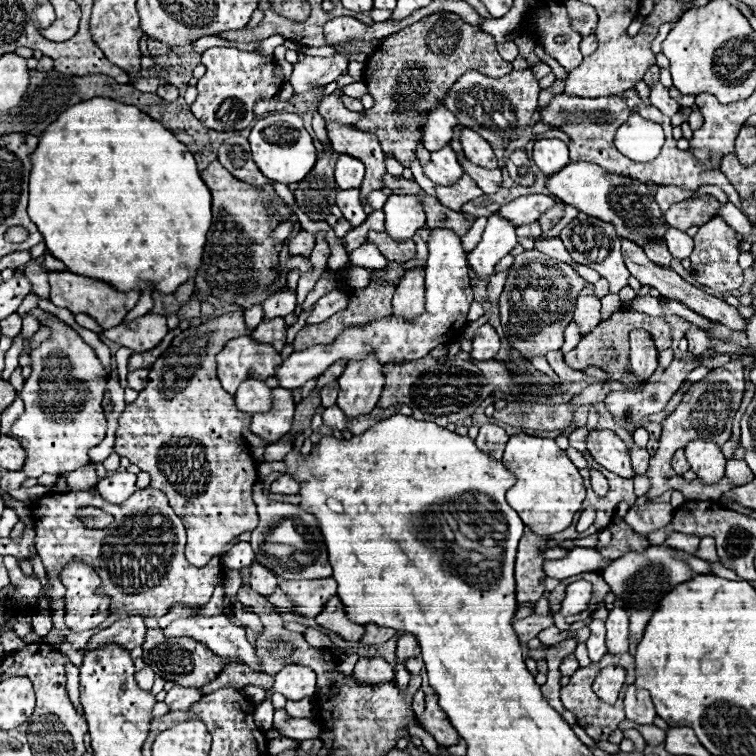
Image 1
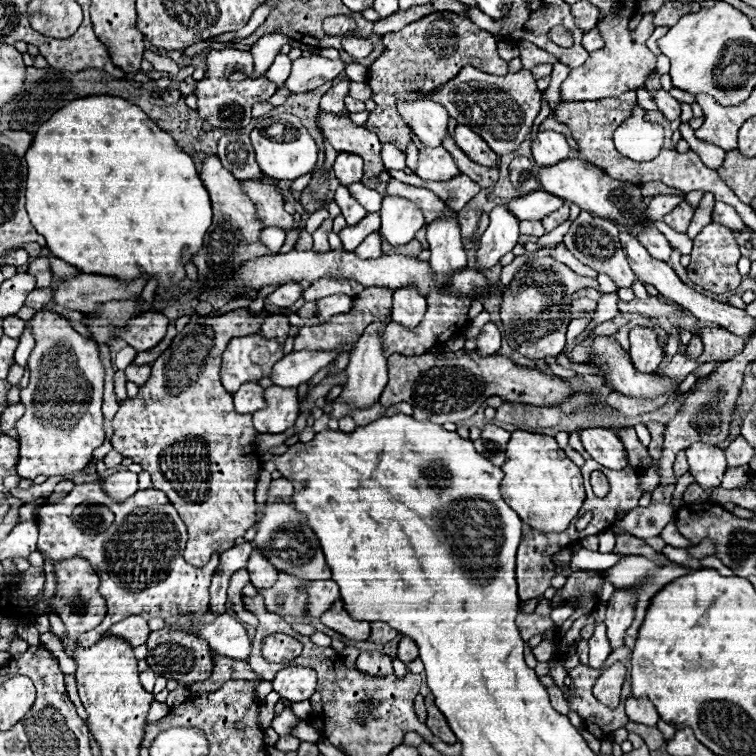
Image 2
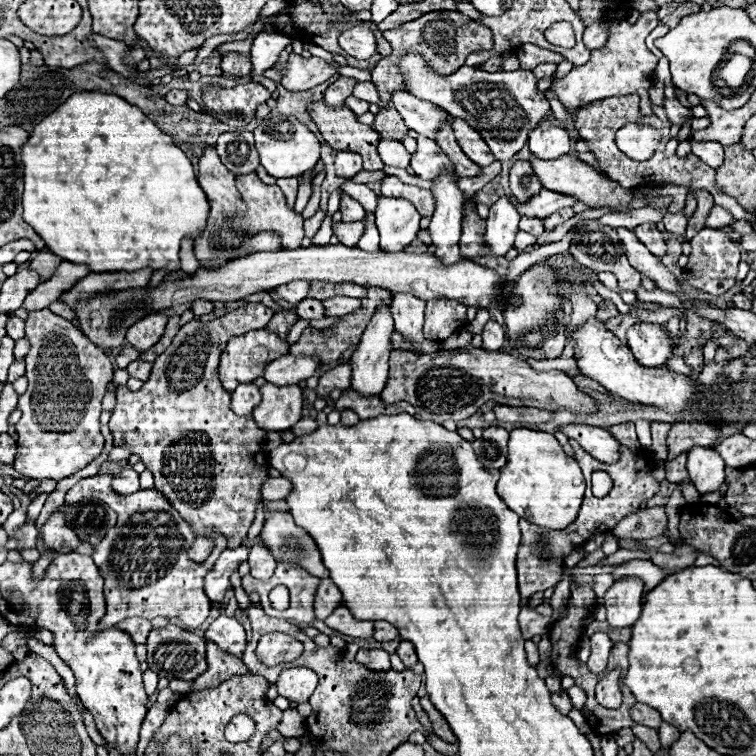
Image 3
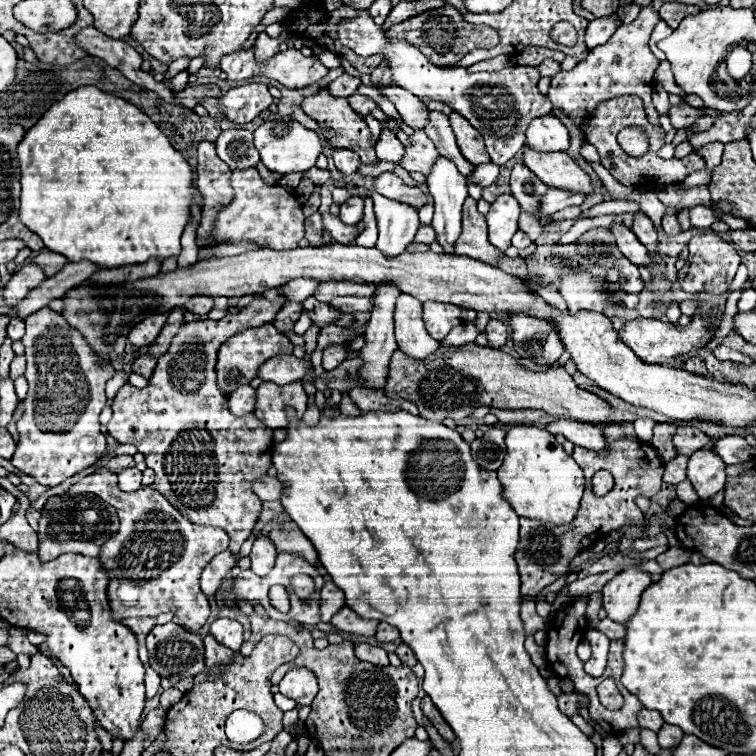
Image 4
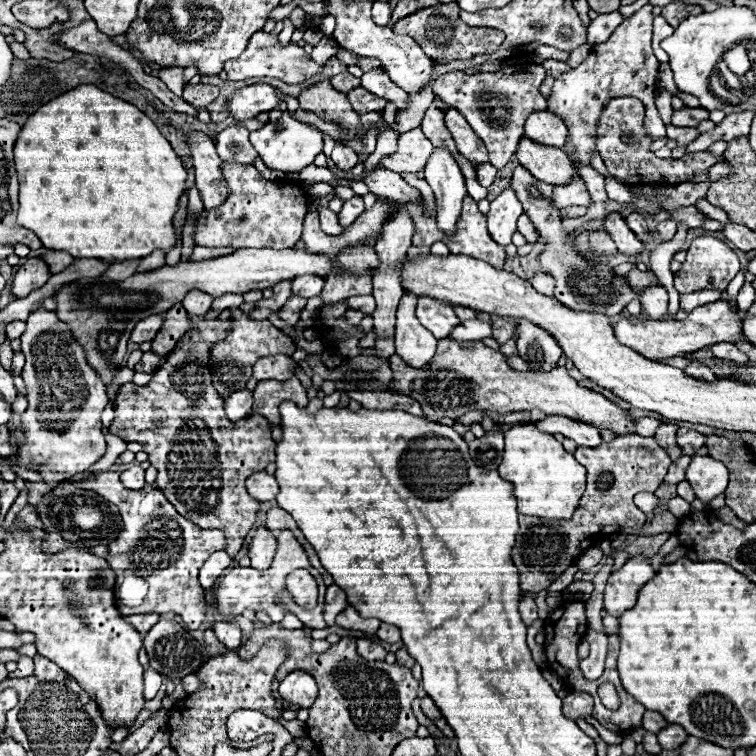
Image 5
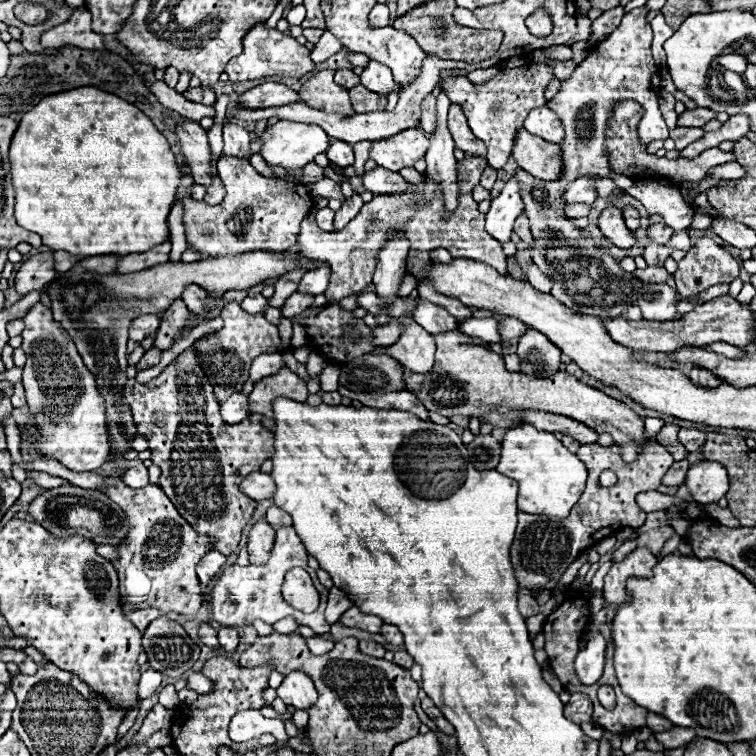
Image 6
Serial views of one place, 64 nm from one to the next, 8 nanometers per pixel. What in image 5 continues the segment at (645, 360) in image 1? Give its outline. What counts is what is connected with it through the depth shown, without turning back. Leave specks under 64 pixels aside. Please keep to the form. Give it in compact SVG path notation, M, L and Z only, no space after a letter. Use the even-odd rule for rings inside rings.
M716 300L704 306L694 308L688 312L686 320L640 320L640 318L622 318L614 322L614 336L624 346L636 350L644 358L658 360L658 358L670 358L670 356L682 356L688 352L702 350L706 346L718 344L718 342L732 342L744 340L742 332L742 318L744 312L738 308L732 308L730 300Z

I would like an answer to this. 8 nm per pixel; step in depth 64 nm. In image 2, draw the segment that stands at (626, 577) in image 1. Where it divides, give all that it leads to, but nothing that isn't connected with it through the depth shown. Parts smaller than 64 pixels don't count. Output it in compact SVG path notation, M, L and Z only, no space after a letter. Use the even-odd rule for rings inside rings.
M626 556L612 568L604 572L604 576L616 586L634 586L638 594L638 604L636 604L636 620L634 624L626 630L624 634L624 644L628 648L634 648L634 640L638 634L638 628L646 616L646 606L650 604L652 596L662 590L668 582L672 582L678 576L688 574L688 568L678 566L678 564L668 564L668 566L658 566L652 560L644 556Z

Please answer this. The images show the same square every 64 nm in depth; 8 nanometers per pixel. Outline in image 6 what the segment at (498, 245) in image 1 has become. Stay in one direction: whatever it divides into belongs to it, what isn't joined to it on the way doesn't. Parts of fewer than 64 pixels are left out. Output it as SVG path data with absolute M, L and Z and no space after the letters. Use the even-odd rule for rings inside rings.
M512 176L506 182L502 194L492 200L492 208L486 214L486 230L496 240L508 242L510 240L510 234L512 234L514 220L522 212L524 212L524 202L522 202L522 196L520 196L520 184Z

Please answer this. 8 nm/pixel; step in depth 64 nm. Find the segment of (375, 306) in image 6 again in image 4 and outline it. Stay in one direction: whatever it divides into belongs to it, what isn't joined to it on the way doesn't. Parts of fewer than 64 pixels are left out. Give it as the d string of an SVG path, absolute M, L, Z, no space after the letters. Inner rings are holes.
M342 296L342 298L334 298L334 300L330 302L330 306L338 308L340 312L362 312L362 310L372 310L370 298L362 298L362 296Z

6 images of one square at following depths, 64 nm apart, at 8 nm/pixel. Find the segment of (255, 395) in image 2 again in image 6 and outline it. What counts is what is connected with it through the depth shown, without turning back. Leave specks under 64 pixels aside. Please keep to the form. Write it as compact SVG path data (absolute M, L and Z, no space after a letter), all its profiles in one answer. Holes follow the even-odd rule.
M242 392L232 394L224 404L220 404L220 414L226 424L238 424L248 418L248 396Z

